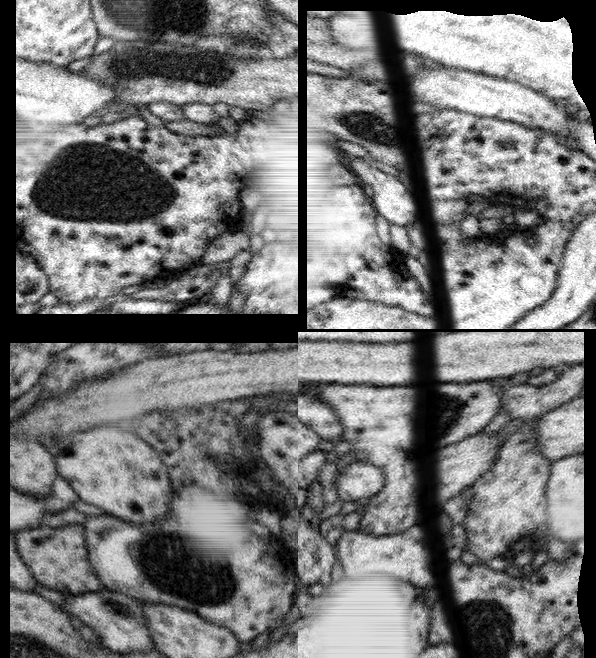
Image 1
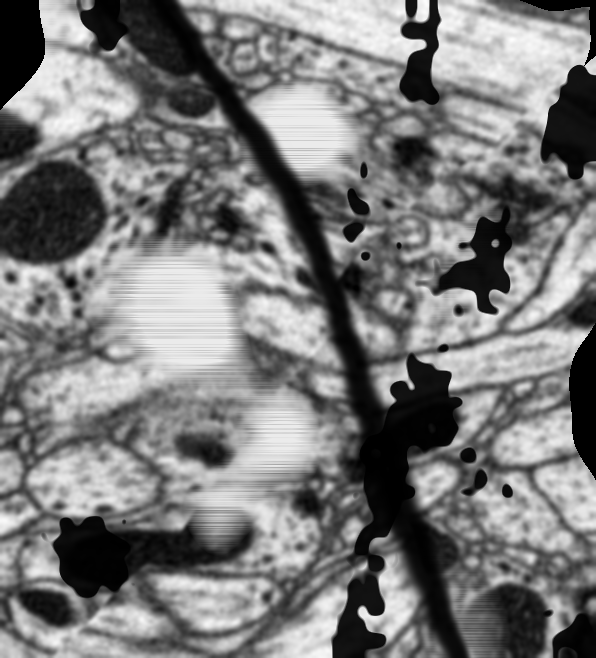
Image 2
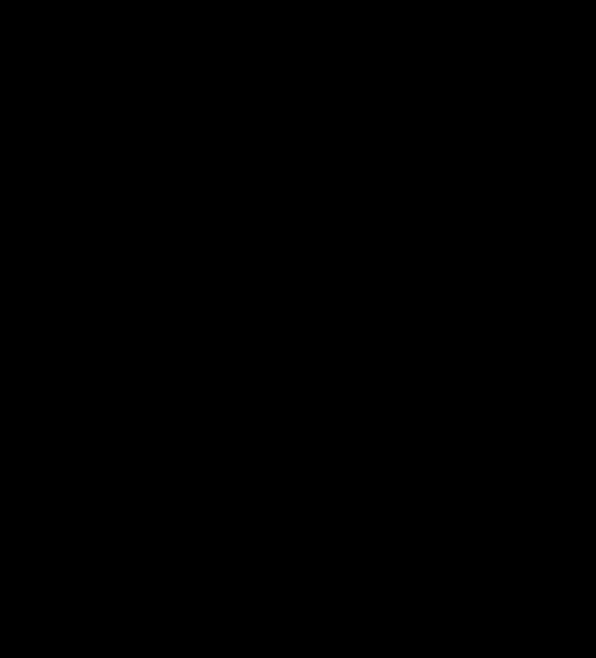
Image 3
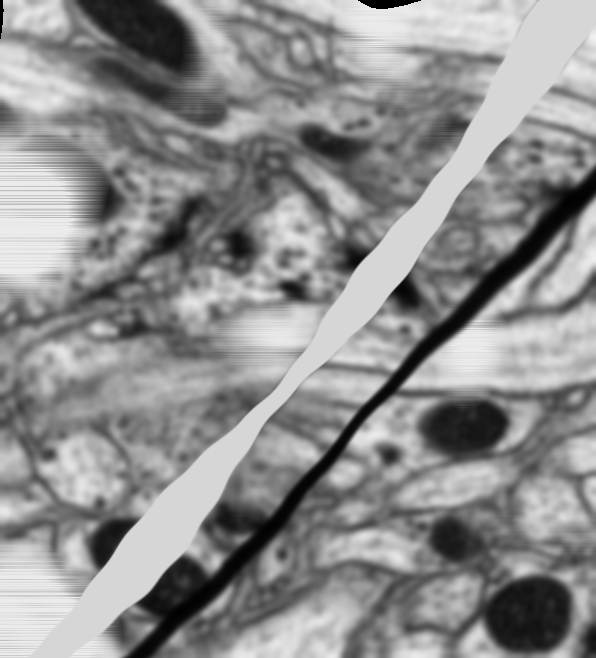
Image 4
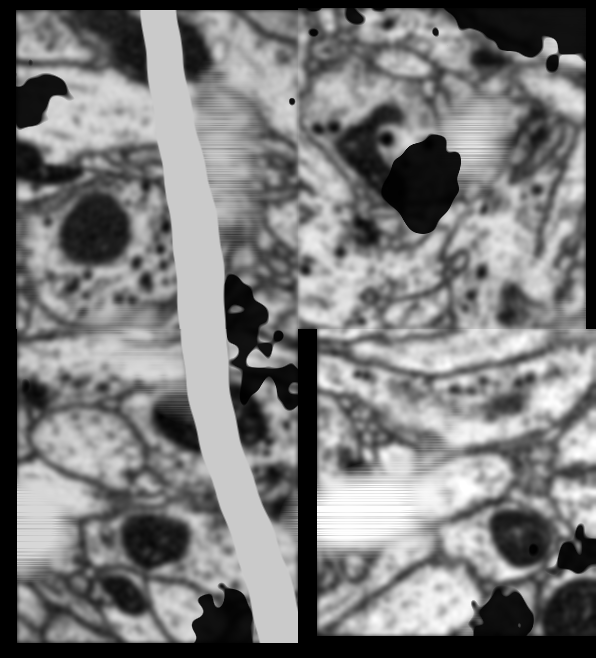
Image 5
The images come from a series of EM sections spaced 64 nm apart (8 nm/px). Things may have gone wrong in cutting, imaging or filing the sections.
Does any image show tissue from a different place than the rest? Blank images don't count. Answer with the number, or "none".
none

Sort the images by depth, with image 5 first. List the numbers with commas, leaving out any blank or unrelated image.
5, 2, 4, 1

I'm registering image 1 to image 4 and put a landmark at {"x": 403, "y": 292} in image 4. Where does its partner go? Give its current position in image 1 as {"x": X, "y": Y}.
{"x": 396, "y": 268}

